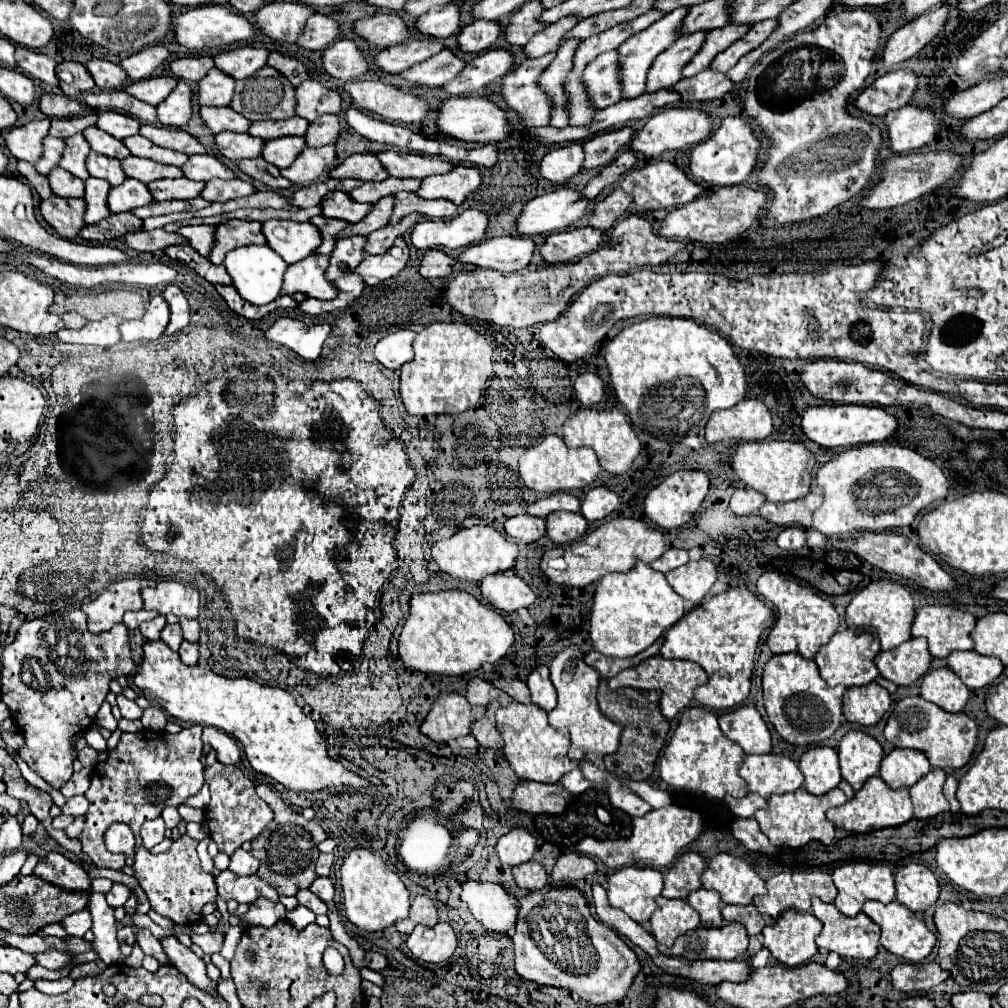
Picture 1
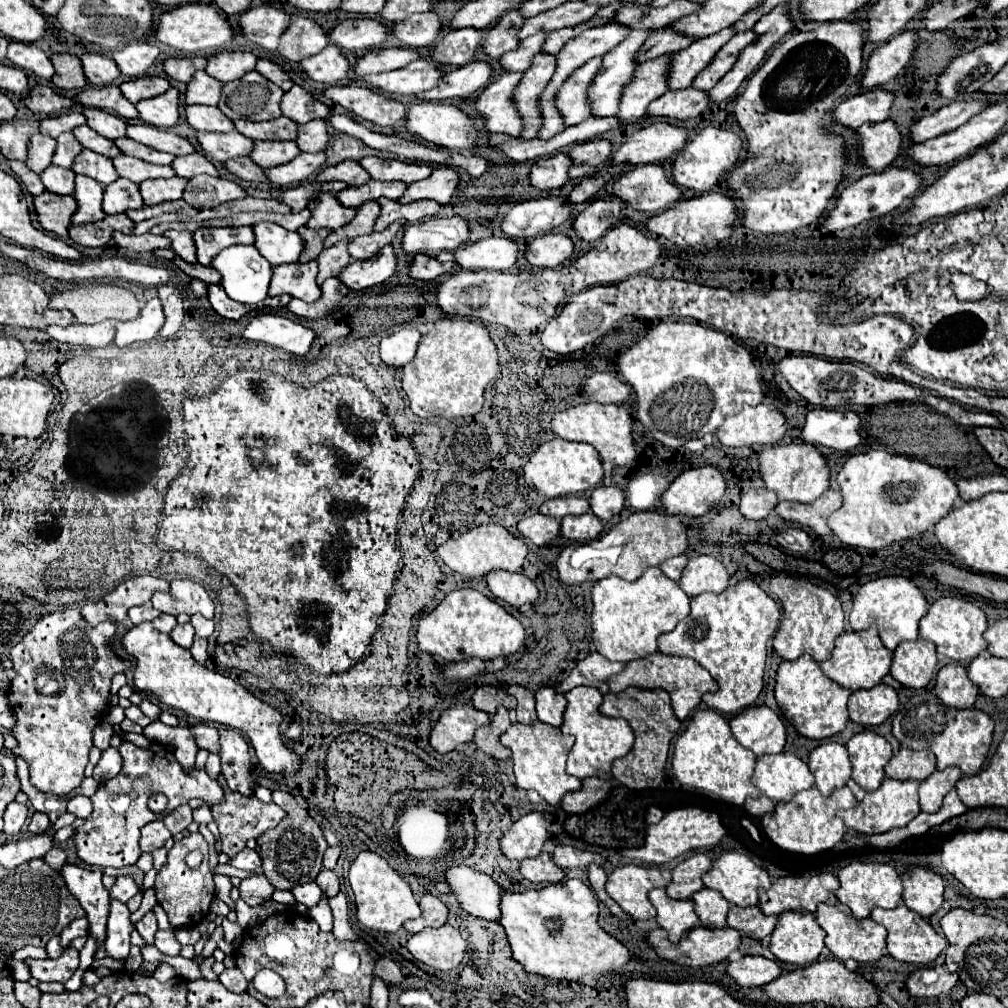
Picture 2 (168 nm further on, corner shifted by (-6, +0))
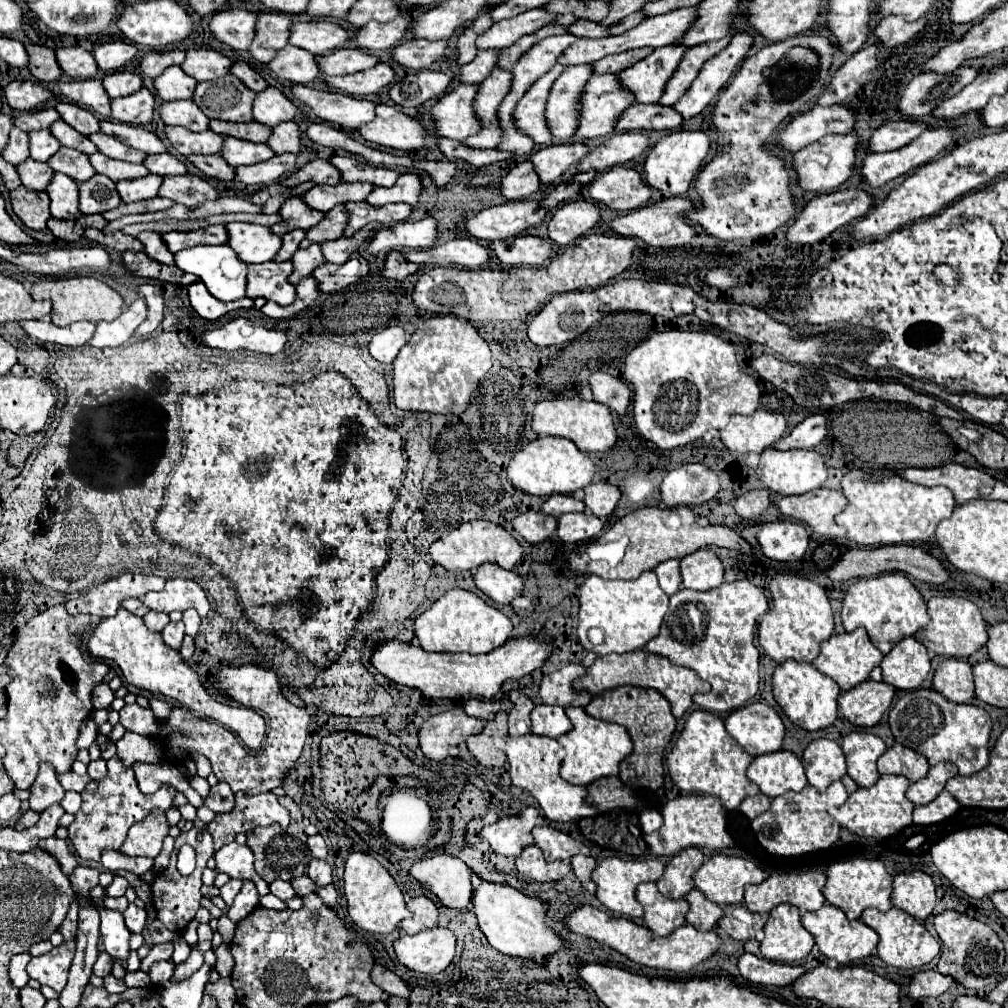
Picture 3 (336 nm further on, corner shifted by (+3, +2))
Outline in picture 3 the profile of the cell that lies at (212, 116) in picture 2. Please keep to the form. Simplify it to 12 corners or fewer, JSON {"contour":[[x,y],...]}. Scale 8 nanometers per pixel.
{"contour":[[190,99],[162,103],[164,125],[206,131],[208,117]]}

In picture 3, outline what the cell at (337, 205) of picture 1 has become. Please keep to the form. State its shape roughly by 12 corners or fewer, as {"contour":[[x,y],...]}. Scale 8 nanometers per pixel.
{"contour":[[290,197],[280,207],[282,221],[276,233],[308,231],[324,215],[310,209],[300,197]]}

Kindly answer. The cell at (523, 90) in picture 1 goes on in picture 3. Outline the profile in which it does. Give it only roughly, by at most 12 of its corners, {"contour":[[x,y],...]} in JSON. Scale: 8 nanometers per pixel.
{"contour":[[456,85],[430,109],[434,135],[480,131],[478,85]]}

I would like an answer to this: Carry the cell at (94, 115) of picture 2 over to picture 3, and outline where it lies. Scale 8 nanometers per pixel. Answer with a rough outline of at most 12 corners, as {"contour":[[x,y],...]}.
{"contour":[[56,103],[60,119],[78,133],[98,131],[98,119],[90,111]]}

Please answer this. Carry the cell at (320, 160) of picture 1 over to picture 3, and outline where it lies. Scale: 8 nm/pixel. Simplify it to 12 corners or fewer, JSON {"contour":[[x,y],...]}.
{"contour":[[296,155],[236,167],[234,181],[266,185],[296,171]]}

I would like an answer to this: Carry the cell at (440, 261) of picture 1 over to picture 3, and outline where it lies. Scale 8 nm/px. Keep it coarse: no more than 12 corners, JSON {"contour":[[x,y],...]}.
{"contour":[[402,253],[386,255],[382,275],[400,279],[416,273],[420,265]]}

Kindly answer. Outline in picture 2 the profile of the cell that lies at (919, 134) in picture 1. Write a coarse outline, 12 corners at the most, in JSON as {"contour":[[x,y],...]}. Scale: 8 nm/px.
{"contour":[[895,121],[857,129],[861,161],[883,171],[901,153]]}

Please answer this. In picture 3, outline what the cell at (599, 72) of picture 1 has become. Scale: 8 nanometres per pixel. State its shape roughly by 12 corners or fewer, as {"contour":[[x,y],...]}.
{"contour":[[554,65],[530,85],[514,107],[518,131],[548,147],[544,105],[564,65]]}

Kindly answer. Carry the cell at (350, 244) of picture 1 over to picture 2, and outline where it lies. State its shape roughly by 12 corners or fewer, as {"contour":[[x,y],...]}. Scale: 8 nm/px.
{"contour":[[349,239],[327,247],[317,257],[321,285],[337,277],[353,259]]}

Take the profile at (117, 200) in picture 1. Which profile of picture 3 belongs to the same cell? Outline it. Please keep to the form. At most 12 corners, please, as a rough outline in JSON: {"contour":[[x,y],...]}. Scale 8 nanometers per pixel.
{"contour":[[104,175],[78,183],[84,215],[118,207],[116,185]]}

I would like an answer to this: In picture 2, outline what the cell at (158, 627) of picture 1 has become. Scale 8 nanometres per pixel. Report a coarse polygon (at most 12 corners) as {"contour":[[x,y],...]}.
{"contour":[[161,615],[153,621],[153,627],[161,633],[169,633],[177,625],[175,617]]}

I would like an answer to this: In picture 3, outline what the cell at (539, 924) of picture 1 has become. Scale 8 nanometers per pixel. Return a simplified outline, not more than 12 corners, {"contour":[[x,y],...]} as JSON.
{"contour":[[482,881],[472,913],[504,955],[544,963],[566,943],[548,905]]}

